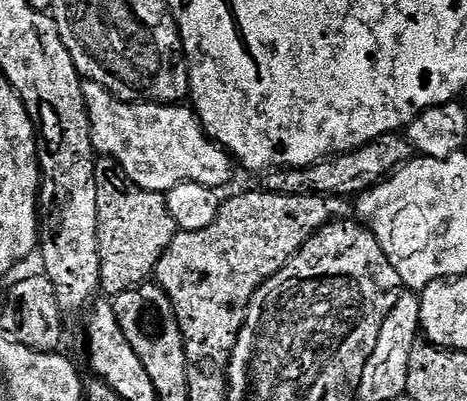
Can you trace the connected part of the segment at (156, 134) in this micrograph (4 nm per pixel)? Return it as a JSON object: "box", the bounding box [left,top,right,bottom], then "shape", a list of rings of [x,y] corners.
{"box":[82,81,234,191],"shape":[[[84,81],[82,88],[84,90],[84,101],[88,104],[88,122],[92,128],[92,148],[97,154],[105,153],[108,157],[113,157],[115,164],[118,166],[121,173],[129,179],[140,179],[136,177],[160,177],[159,188],[167,191],[178,187],[179,185],[202,185],[209,191],[217,191],[232,177],[232,165],[234,161],[231,156],[225,150],[221,149],[207,133],[204,132],[204,128],[201,127],[199,121],[196,120],[196,114],[191,108],[185,107],[180,103],[173,103],[171,105],[154,105],[151,103],[133,103],[131,101],[120,101],[113,93],[108,93],[102,87],[98,87],[98,83],[93,81]]]}

